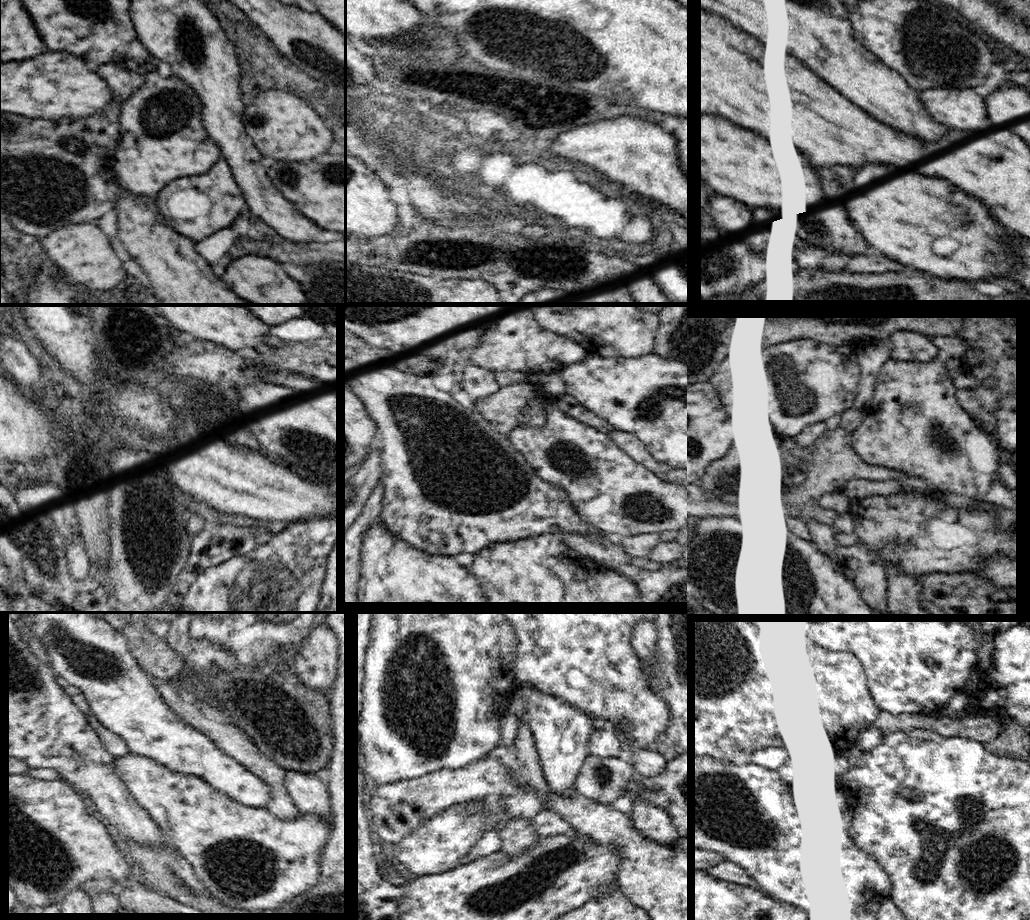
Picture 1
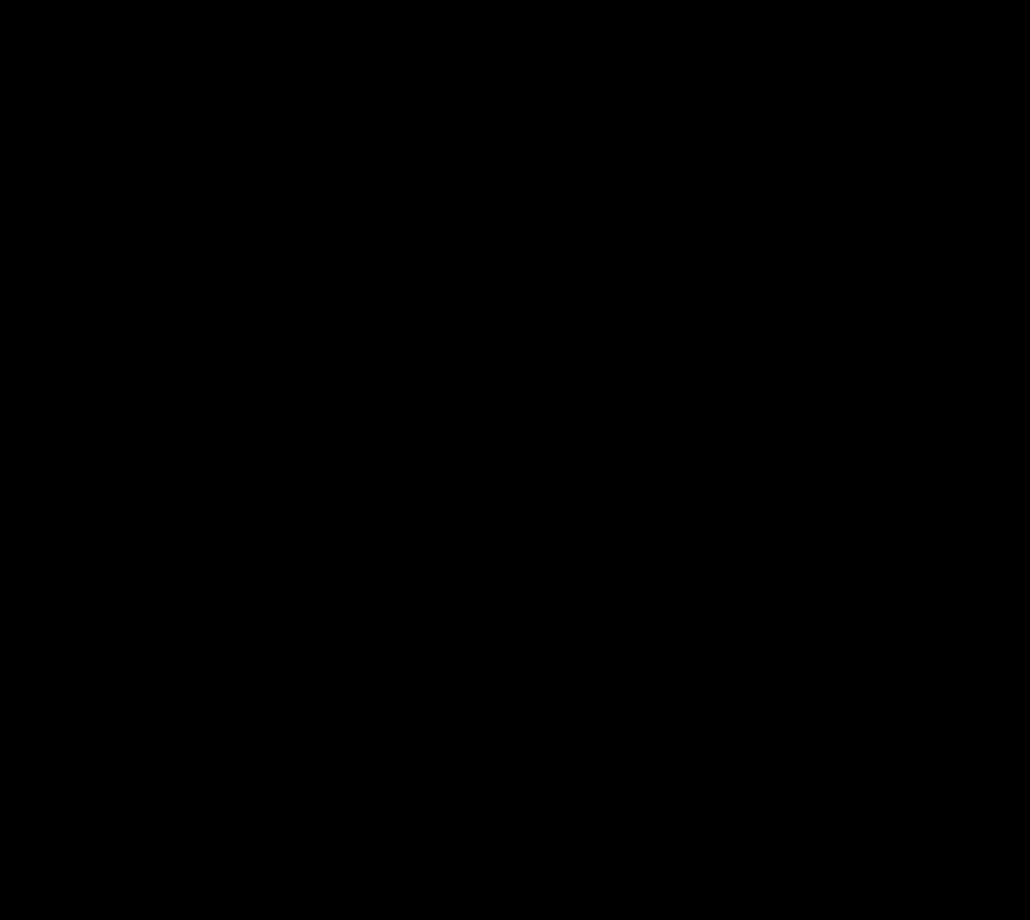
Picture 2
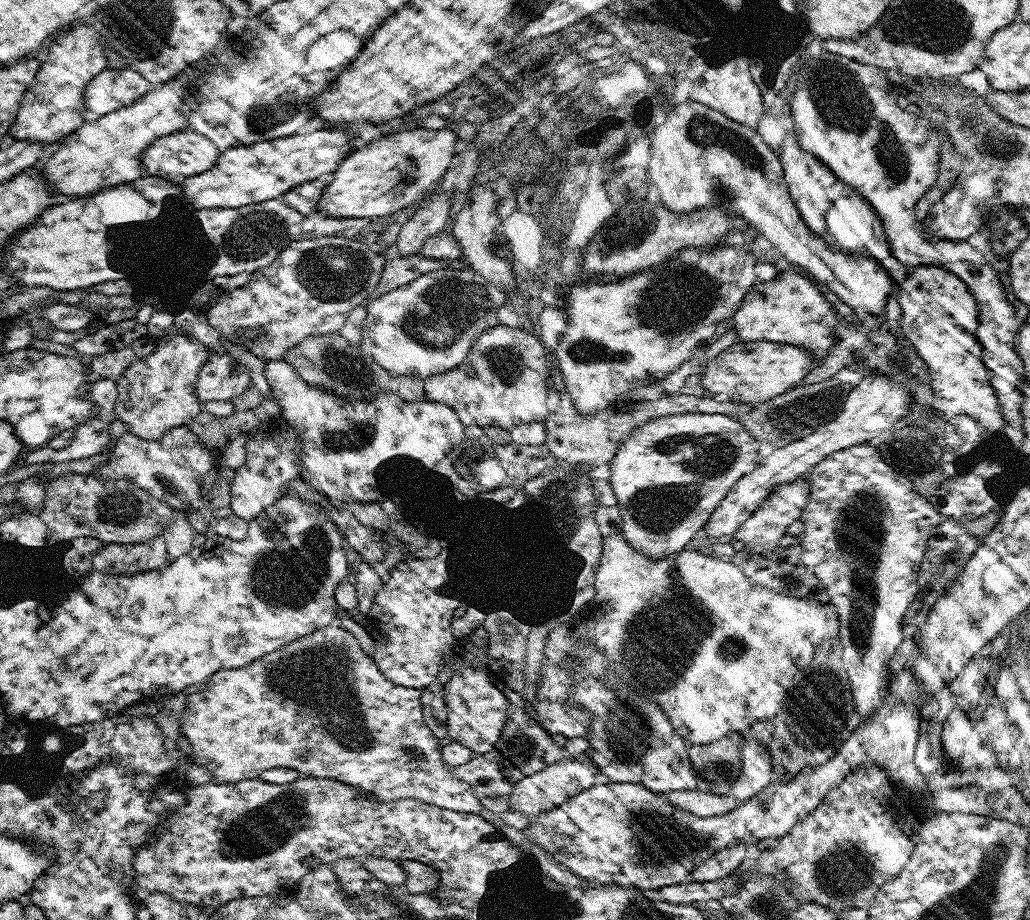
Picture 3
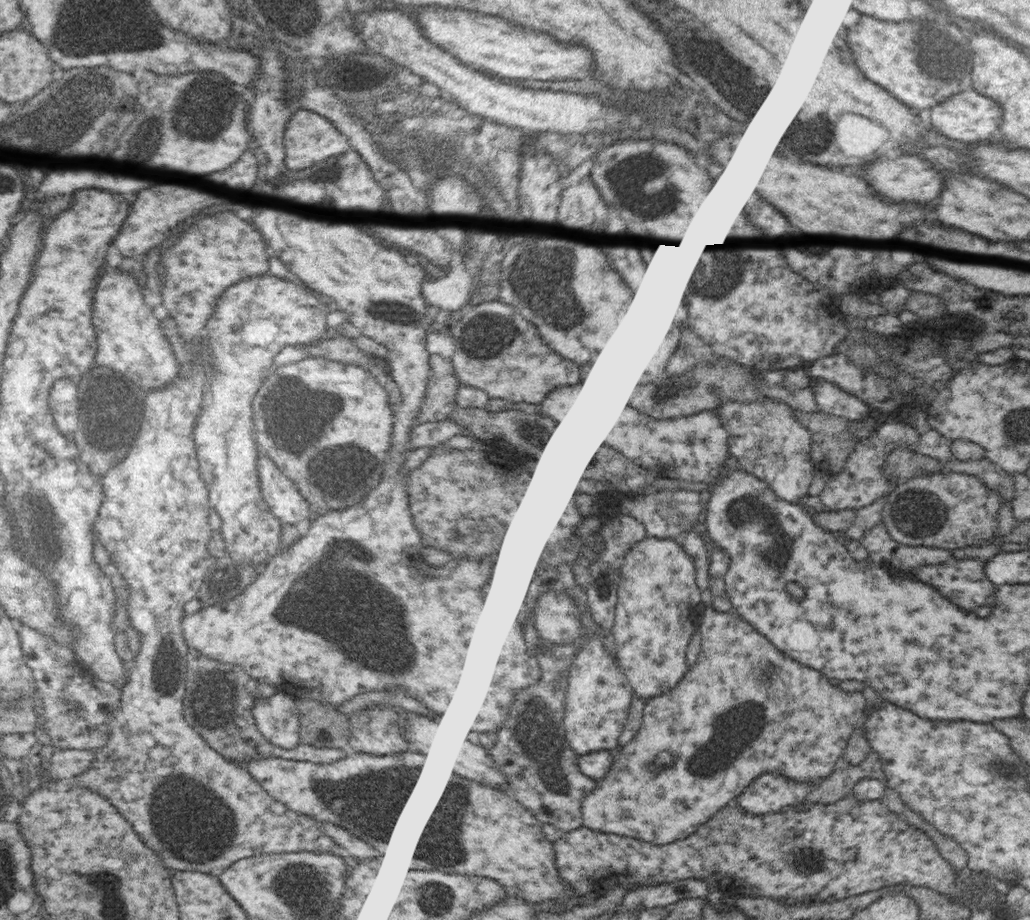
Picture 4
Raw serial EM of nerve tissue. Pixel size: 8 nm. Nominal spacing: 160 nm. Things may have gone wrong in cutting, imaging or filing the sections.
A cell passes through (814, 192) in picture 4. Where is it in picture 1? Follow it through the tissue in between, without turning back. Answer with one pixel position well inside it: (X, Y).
(753, 170)

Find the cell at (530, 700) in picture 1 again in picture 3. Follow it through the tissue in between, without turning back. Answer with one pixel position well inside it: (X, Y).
(478, 710)

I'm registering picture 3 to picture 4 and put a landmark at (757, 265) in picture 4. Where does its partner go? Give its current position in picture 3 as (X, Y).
(294, 269)

